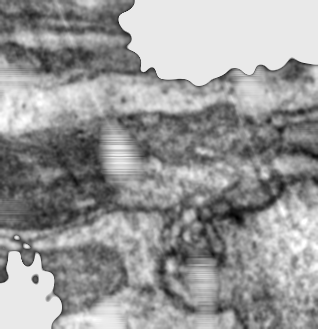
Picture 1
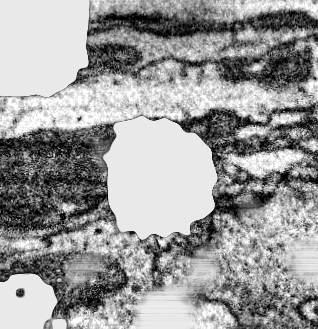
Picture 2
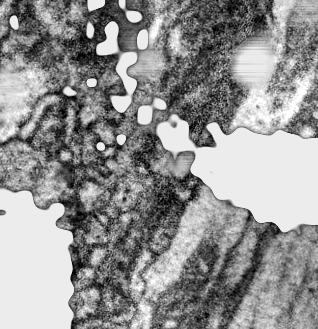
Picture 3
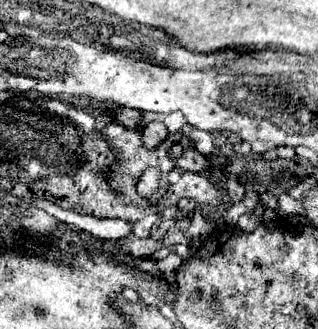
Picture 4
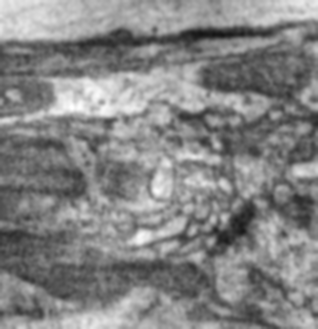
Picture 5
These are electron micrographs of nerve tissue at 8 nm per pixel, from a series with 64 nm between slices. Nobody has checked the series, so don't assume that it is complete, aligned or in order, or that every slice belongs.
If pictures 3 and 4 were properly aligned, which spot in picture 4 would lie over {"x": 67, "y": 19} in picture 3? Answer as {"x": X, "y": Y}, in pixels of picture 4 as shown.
{"x": 42, "y": 289}

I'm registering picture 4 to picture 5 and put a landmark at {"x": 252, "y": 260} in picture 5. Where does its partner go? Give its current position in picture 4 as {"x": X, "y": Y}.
{"x": 219, "y": 288}

